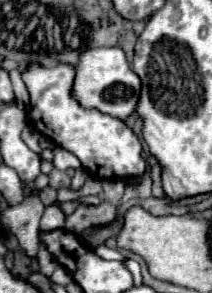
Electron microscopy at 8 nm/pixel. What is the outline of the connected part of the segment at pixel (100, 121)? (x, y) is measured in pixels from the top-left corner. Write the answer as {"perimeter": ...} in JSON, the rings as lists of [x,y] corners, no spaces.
{"perimeter":[[[32,62],[28,70],[22,74],[30,90],[30,106],[28,106],[28,122],[54,140],[64,150],[76,154],[82,162],[82,168],[88,170],[98,180],[110,178],[134,178],[146,172],[146,162],[142,160],[142,146],[140,138],[118,118],[102,114],[94,108],[84,108],[72,96],[72,84],[76,78],[76,66],[72,64],[58,64],[54,68],[42,68]]]}

